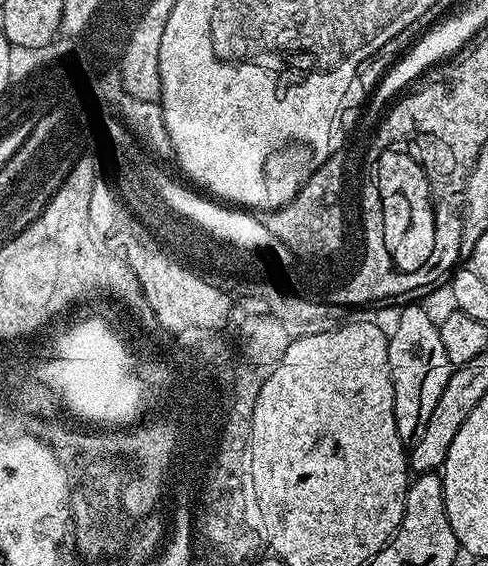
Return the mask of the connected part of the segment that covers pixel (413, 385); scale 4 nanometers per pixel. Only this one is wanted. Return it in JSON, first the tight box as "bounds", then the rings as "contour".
{"bounds":[387,305,453,445],"contour":[[[407,305],[395,323],[395,332],[392,330],[387,340],[397,433],[405,445],[416,443],[421,433],[425,433],[425,425],[429,425],[429,417],[437,406],[437,397],[441,397],[453,370],[449,357],[445,357],[445,345],[441,345],[436,320],[431,320],[419,307]]]}

